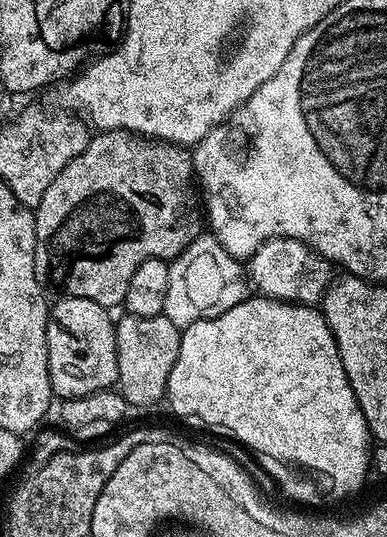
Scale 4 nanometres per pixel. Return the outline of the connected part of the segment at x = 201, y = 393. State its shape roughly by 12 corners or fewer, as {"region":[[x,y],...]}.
{"region":[[249,295],[183,329],[166,404],[256,454],[370,476],[319,307]]}

